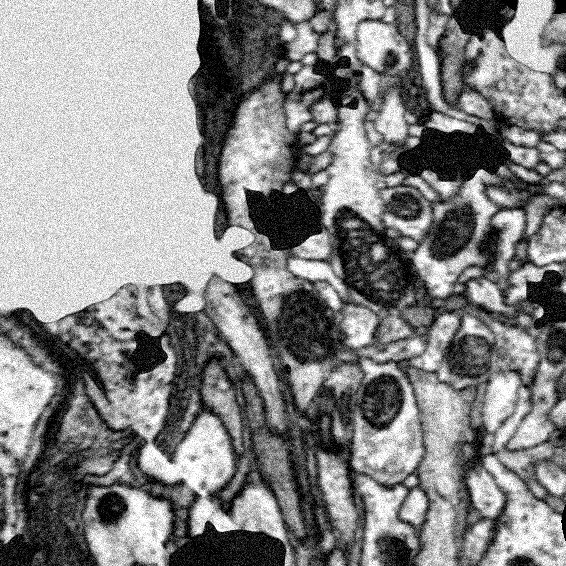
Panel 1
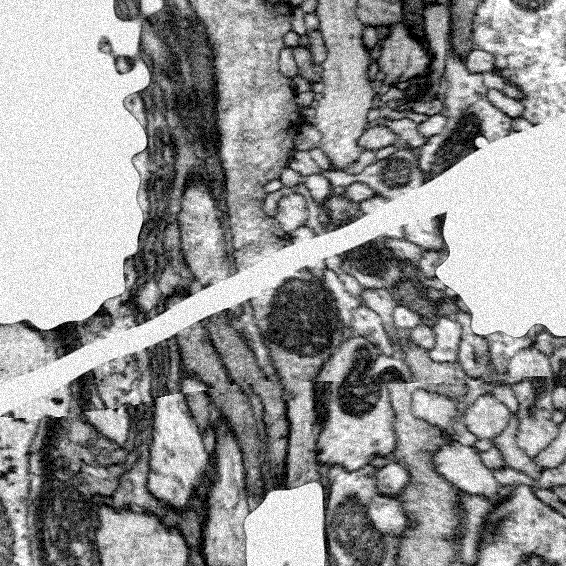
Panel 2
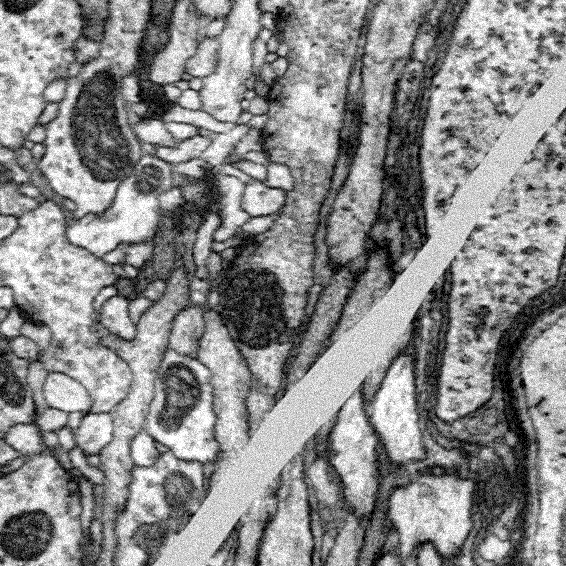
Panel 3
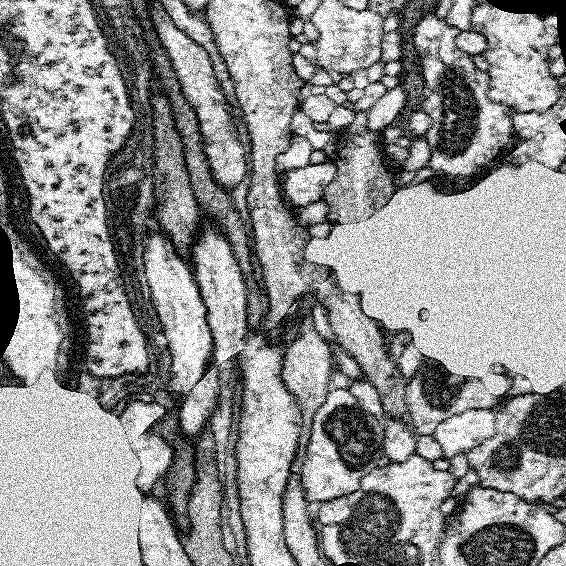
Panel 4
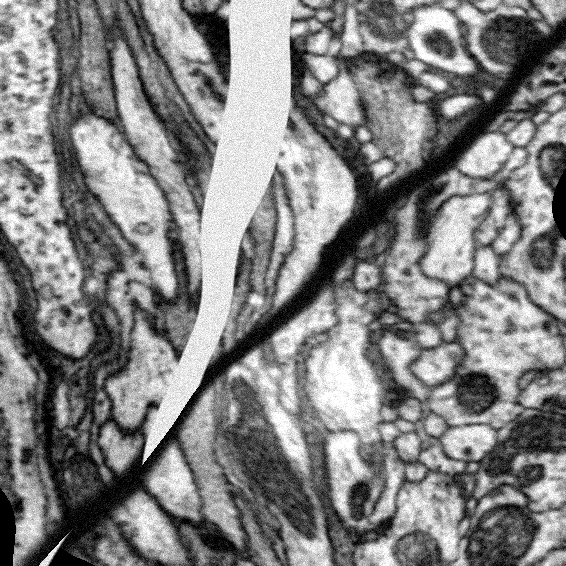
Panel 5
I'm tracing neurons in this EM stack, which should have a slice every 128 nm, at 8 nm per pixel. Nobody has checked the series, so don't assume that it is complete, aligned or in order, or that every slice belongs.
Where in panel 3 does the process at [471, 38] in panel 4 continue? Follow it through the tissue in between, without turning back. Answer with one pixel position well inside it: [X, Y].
[86, 49]

